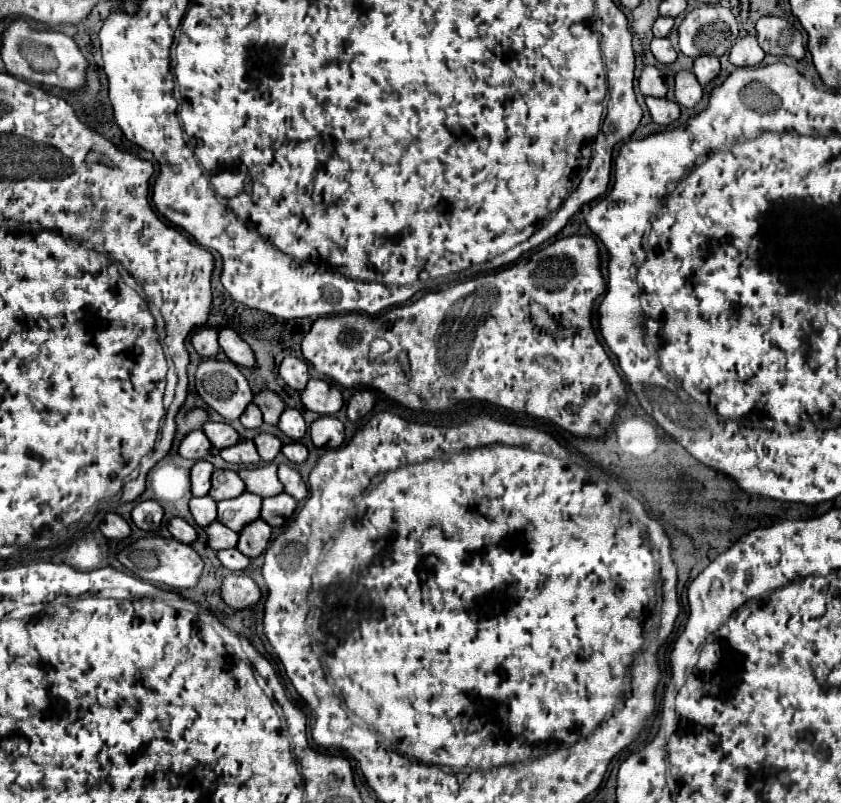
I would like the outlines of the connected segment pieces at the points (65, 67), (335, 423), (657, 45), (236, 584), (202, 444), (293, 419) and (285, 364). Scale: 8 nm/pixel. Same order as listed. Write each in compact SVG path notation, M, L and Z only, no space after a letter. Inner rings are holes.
M25 19L11 21L1 35L1 59L7 71L25 81L55 85L61 89L79 89L85 83L87 61L77 43L53 29L35 29Z
M319 417L319 419L315 419L309 425L309 433L311 433L311 441L313 441L315 447L335 449L345 439L345 427L335 417Z
M659 37L651 41L651 53L655 55L657 61L661 63L673 63L677 59L677 51L673 49L671 41L667 37Z
M233 573L223 581L221 597L233 609L247 609L261 599L261 591L253 579Z
M195 429L191 433L187 433L181 443L179 443L179 449L177 453L183 457L183 459L191 459L191 461L199 461L203 459L211 449L211 443L209 439L205 437L205 433L201 433L201 429Z
M289 407L281 413L277 427L293 441L299 441L307 431L307 425L305 425L301 413L297 409L289 409Z
M285 357L279 365L279 375L295 391L305 389L307 381L309 381L307 363L303 359L297 359L297 357Z

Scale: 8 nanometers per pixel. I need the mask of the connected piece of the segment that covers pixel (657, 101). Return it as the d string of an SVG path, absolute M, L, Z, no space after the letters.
M645 97L645 103L653 121L659 125L671 125L679 117L679 105L665 97Z

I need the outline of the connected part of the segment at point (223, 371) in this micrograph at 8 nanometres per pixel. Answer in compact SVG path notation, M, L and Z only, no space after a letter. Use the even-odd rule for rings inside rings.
M201 357L197 371L195 371L195 389L209 407L213 407L223 419L229 419L229 421L239 419L245 407L253 399L253 393L241 369L233 361L219 361L215 357Z

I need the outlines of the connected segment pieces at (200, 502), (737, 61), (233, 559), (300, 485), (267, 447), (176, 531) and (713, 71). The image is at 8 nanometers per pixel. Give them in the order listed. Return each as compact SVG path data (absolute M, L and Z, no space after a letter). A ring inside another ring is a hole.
M209 495L193 497L189 501L189 511L199 527L207 527L211 525L211 521L217 519L217 503Z
M747 33L745 37L737 39L737 43L731 47L731 63L737 67L755 67L763 61L765 53L757 43L757 37Z
M225 549L225 551L217 551L217 559L221 561L223 567L227 567L229 571L241 571L249 565L249 557L245 557L243 553L239 553L237 549Z
M279 465L277 475L279 475L279 481L283 483L285 493L295 497L297 501L303 501L307 497L307 487L295 469L291 469L289 465Z
M259 433L253 441L255 441L255 445L257 445L257 451L259 451L261 461L273 461L275 455L281 451L281 441L279 441L275 435Z
M173 517L169 523L167 523L167 529L171 531L171 535L187 545L191 545L195 539L197 539L197 531L181 517Z
M701 55L693 63L693 73L701 85L707 85L711 79L719 75L719 59L711 55Z

